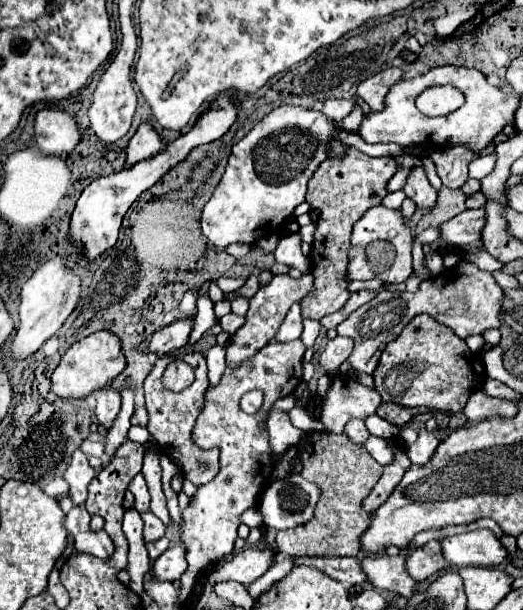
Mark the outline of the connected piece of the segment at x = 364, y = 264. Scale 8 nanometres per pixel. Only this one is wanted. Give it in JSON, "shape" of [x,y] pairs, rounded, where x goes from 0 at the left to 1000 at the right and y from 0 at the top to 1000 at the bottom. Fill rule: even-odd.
{"shape":[[[736,336],[709,339],[675,372],[667,415],[667,457],[728,457],[736,464],[771,464],[786,454],[786,375],[763,343]]]}

